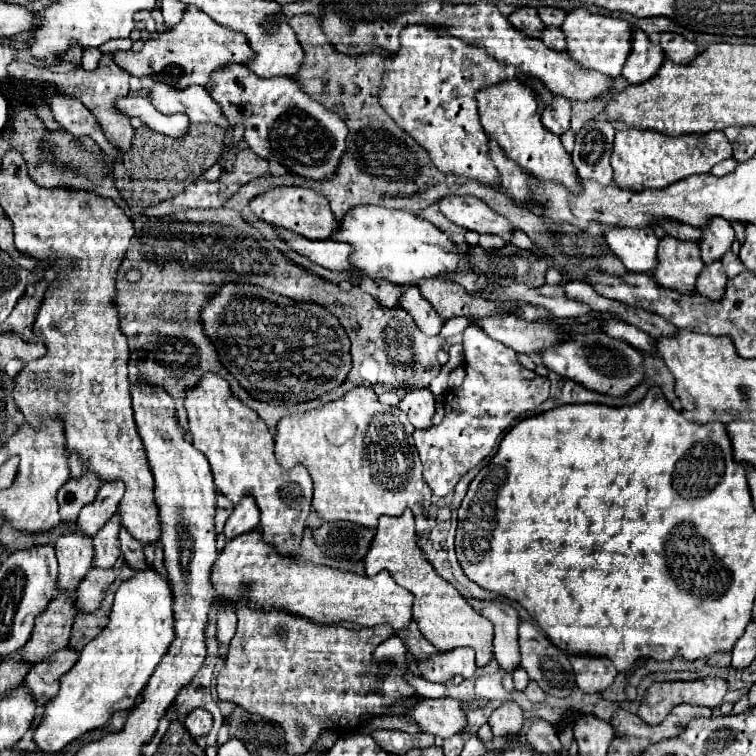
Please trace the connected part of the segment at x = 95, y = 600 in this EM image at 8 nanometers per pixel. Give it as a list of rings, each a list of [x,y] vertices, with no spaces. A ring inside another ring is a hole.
[[[89,568],[87,574],[83,576],[83,582],[77,588],[77,610],[79,612],[93,612],[99,608],[101,600],[105,598],[107,588],[113,584],[117,578],[115,570],[99,570],[99,568]]]

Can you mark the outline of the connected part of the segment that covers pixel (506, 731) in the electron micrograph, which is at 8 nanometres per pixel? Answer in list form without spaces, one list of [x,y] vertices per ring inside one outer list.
[[[505,702],[493,714],[489,716],[489,726],[493,736],[509,736],[517,734],[524,724],[524,718],[521,716],[521,708],[515,702]]]

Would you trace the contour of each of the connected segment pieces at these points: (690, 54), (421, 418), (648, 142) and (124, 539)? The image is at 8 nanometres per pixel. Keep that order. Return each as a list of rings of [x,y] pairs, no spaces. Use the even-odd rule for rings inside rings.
[[[663,32],[661,34],[661,48],[663,48],[665,56],[675,64],[687,64],[697,54],[703,52],[701,46],[697,46],[695,42],[689,42],[683,36],[673,34],[673,32]]]
[[[427,388],[411,390],[405,394],[405,398],[399,402],[399,408],[409,416],[411,424],[417,430],[431,428],[431,418],[435,414],[435,398]]]
[[[621,130],[615,134],[611,166],[613,180],[619,188],[641,192],[643,188],[667,188],[673,182],[679,182],[691,174],[709,172],[715,164],[725,158],[731,158],[733,150],[723,132],[711,132],[705,136],[663,136],[653,130]]]
[[[121,528],[119,540],[121,540],[123,560],[127,562],[127,566],[131,566],[133,570],[145,570],[147,562],[145,562],[145,554],[143,554],[143,544],[137,542],[125,528]]]

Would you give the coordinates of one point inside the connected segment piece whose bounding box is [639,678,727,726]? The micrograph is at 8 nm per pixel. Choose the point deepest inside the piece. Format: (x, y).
(662, 697)

